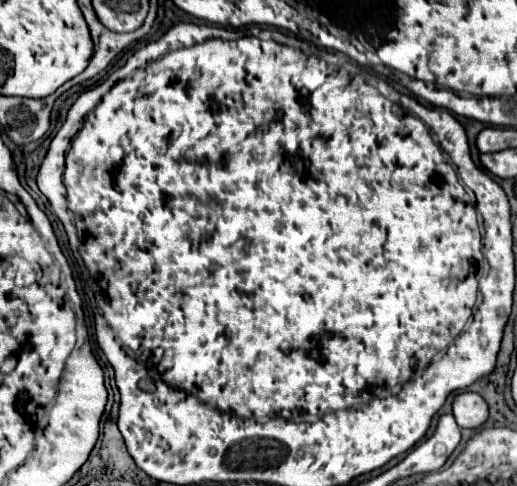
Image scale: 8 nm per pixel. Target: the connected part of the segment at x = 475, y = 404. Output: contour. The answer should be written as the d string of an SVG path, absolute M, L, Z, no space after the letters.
M462 391L452 401L452 415L460 427L476 429L486 421L488 405L478 393Z

